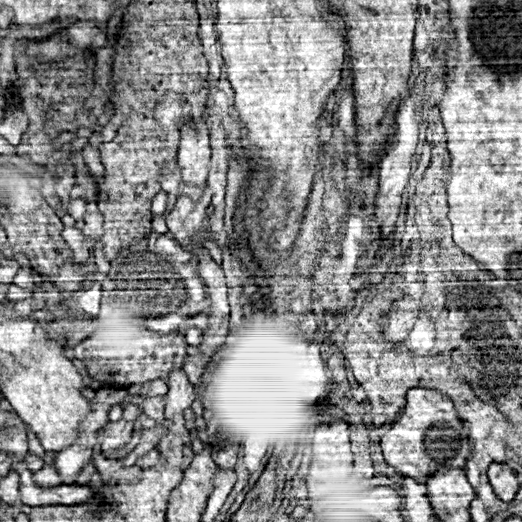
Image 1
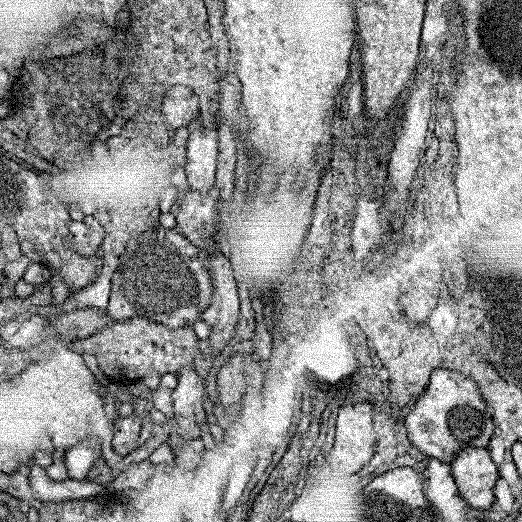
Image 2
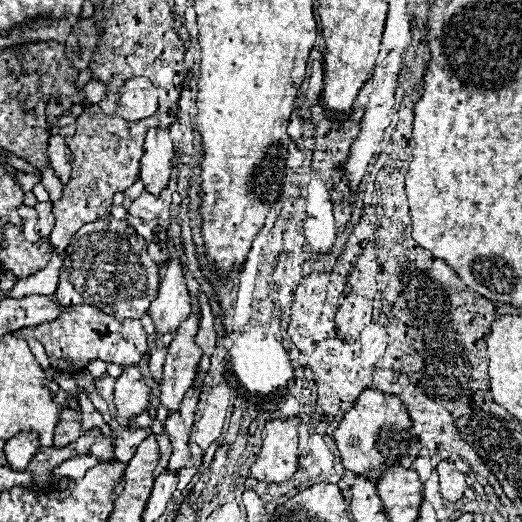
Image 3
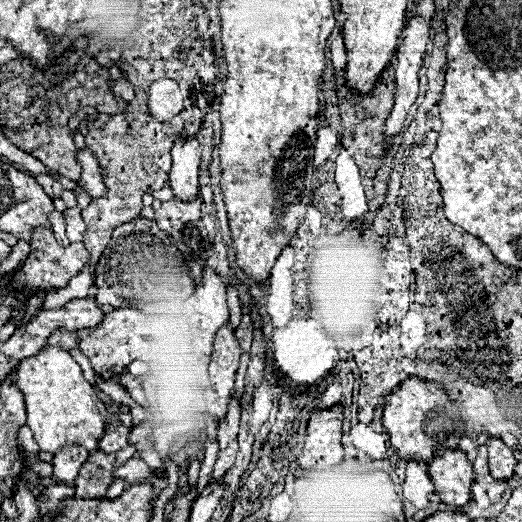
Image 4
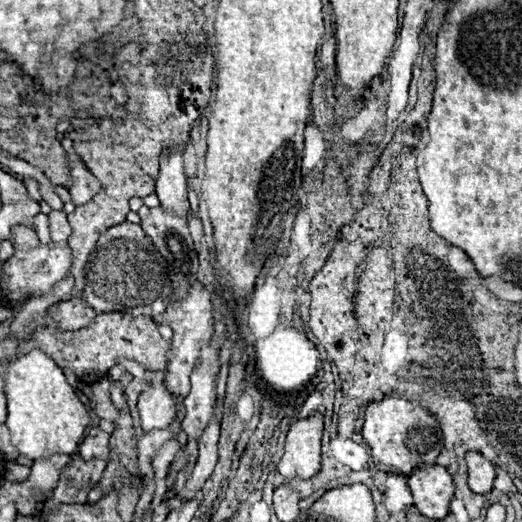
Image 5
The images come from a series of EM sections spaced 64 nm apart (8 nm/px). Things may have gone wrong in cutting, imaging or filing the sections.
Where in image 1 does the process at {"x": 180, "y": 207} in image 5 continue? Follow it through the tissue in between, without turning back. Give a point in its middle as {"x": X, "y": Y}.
{"x": 194, "y": 137}

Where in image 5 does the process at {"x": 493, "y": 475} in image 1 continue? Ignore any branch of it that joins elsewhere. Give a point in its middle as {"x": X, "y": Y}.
{"x": 482, "y": 473}

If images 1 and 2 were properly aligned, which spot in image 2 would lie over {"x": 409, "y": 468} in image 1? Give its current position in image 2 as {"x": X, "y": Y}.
{"x": 433, "y": 448}

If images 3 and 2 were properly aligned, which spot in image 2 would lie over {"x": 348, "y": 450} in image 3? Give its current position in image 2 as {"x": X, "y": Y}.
{"x": 421, "y": 434}

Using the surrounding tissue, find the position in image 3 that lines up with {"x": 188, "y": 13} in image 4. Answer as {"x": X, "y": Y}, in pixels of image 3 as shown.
{"x": 171, "y": 15}

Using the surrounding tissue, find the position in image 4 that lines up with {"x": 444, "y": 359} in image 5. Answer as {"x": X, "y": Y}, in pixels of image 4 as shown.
{"x": 462, "y": 346}

